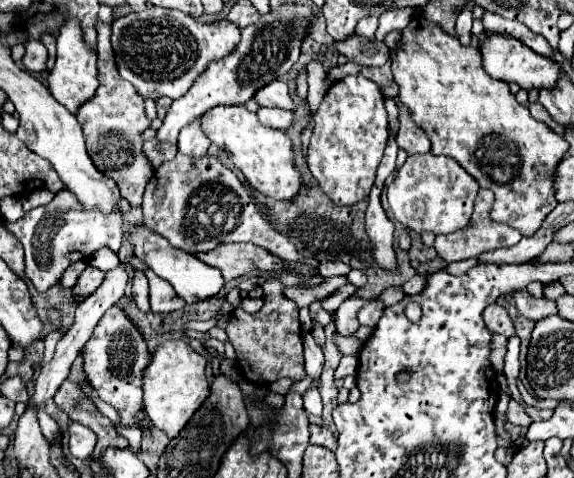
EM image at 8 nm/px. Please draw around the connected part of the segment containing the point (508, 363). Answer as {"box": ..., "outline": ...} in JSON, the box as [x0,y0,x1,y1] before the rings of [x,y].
{"box":[505,338,523,404],"outline":[[[509,338],[509,350],[505,356],[505,376],[507,376],[508,387],[511,388],[511,398],[519,404],[523,404],[523,398],[519,394],[517,378],[519,378],[519,338]]]}

